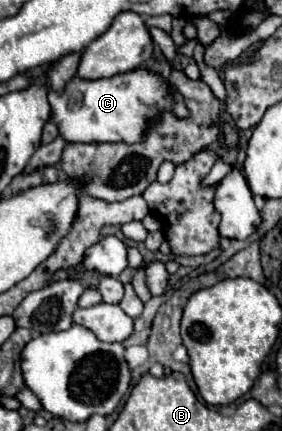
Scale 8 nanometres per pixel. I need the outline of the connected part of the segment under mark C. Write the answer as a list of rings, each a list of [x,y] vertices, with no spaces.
[[[137,68],[99,80],[81,80],[75,76],[63,94],[49,92],[49,102],[53,110],[51,120],[59,126],[59,134],[67,142],[83,144],[137,144],[145,140],[145,124],[149,124],[149,116],[157,116],[161,108],[173,108],[177,116],[189,116],[189,108],[185,108],[181,100],[173,100],[173,92],[169,92],[165,78],[147,68]]]

